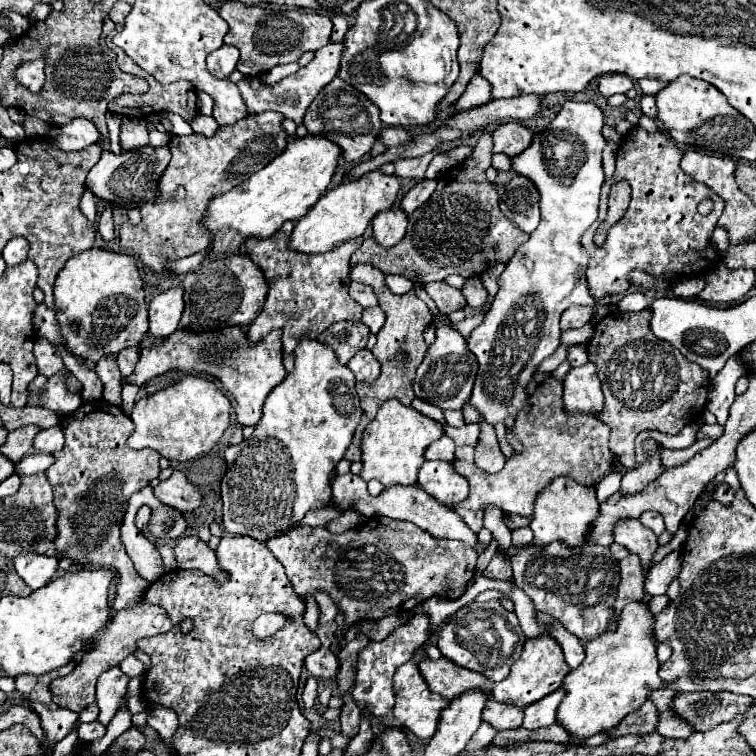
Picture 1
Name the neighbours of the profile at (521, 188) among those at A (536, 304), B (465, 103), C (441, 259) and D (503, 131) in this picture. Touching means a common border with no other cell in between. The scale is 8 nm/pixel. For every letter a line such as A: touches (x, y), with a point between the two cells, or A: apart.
A: touches (539, 198)
B: apart
C: touches (511, 220)
D: apart

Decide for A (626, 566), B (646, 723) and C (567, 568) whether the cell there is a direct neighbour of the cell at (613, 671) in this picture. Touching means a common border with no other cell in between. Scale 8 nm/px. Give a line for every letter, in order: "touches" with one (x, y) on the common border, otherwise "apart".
A: touches (627, 603)
B: touches (625, 716)
C: touches (595, 637)

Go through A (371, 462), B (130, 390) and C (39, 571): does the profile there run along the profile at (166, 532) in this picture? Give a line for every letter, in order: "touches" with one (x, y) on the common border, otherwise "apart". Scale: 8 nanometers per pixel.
A: apart
B: apart
C: apart

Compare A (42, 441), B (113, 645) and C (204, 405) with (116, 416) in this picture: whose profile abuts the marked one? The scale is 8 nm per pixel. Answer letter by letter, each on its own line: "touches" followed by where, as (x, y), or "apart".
A: touches (64, 439)
B: touches (129, 605)
C: touches (140, 448)

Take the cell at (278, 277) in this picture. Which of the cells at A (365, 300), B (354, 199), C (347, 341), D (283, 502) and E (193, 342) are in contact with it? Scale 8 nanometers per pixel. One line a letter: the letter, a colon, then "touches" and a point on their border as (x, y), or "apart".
A: touches (353, 298)
B: touches (316, 253)
C: touches (336, 322)
D: touches (297, 346)
E: touches (281, 342)

